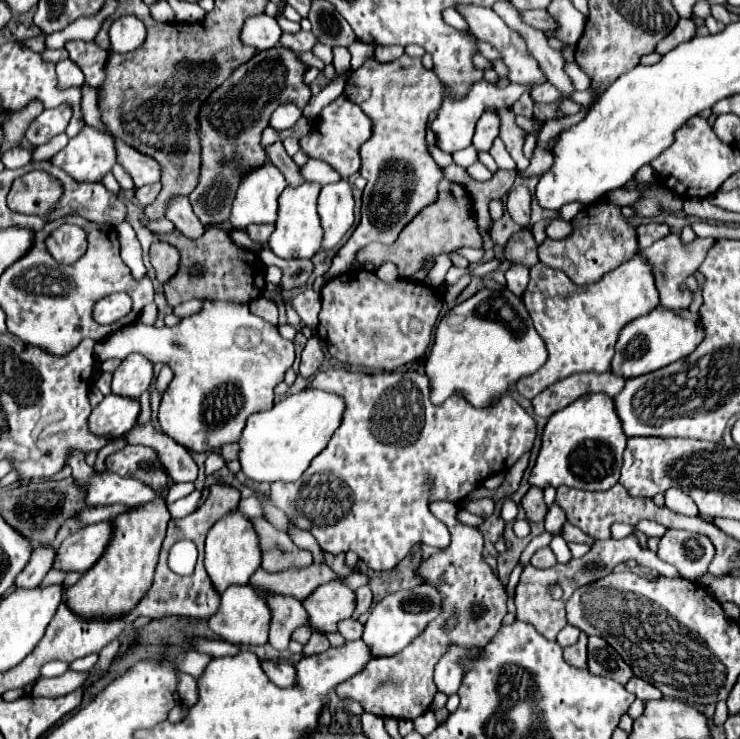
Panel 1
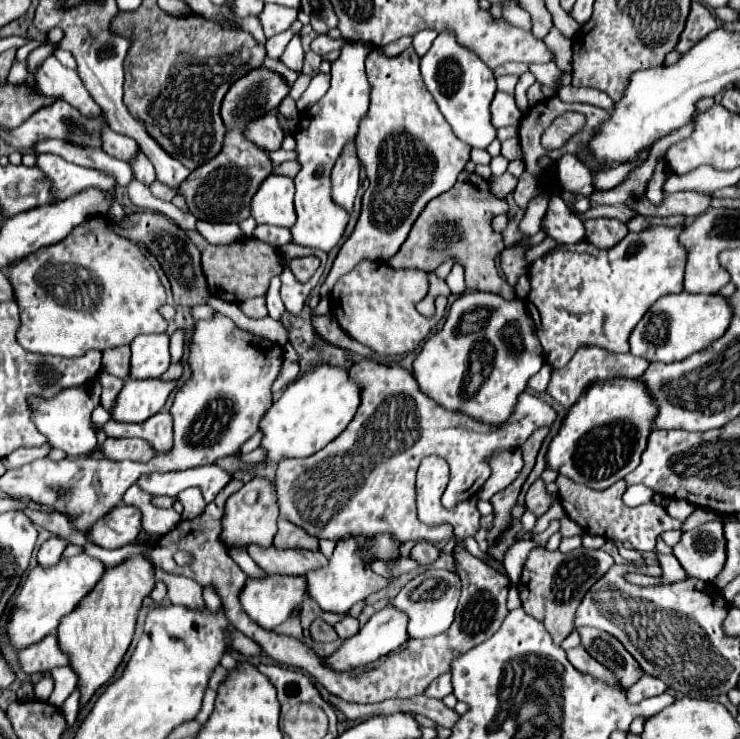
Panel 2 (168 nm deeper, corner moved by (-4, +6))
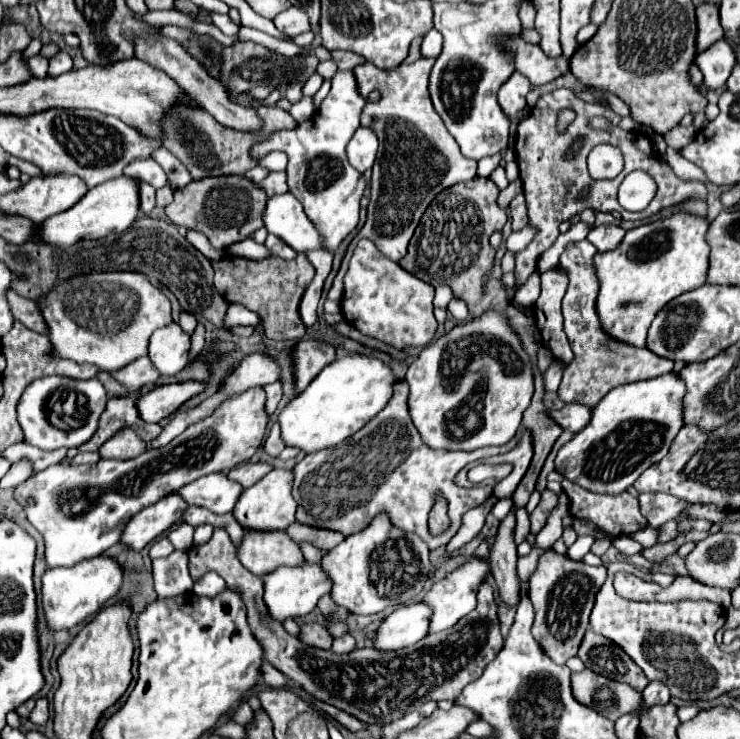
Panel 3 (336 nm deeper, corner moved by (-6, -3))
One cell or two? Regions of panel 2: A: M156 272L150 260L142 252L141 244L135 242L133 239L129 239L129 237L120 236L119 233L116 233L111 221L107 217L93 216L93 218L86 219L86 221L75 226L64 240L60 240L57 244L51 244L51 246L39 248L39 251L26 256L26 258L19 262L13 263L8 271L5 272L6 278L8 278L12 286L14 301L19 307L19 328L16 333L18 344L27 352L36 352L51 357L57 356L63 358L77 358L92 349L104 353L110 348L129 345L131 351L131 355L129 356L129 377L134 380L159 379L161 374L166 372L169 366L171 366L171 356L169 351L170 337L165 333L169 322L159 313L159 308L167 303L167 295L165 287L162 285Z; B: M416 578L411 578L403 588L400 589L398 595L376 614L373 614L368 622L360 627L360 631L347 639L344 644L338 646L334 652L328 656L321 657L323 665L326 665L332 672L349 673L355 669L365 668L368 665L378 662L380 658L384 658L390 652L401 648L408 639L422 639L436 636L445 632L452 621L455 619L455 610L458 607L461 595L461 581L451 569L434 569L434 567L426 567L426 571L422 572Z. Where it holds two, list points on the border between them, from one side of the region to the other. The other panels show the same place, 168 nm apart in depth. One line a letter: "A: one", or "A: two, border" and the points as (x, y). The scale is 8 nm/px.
A: two, border (164, 333), (140, 333), (128, 344)
B: two, border (388, 604), (400, 609), (407, 616), (406, 635), (409, 638)

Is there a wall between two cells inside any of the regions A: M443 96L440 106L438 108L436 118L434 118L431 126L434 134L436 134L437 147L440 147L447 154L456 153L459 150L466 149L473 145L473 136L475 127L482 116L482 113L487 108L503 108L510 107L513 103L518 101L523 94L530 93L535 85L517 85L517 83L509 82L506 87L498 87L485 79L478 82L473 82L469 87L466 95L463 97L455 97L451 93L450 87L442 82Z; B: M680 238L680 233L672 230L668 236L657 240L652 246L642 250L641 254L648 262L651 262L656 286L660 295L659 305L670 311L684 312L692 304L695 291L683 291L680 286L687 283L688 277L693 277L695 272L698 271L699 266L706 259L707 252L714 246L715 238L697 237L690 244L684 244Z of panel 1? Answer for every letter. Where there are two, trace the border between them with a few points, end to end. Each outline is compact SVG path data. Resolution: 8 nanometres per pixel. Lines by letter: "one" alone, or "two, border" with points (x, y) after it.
A: one
B: one

